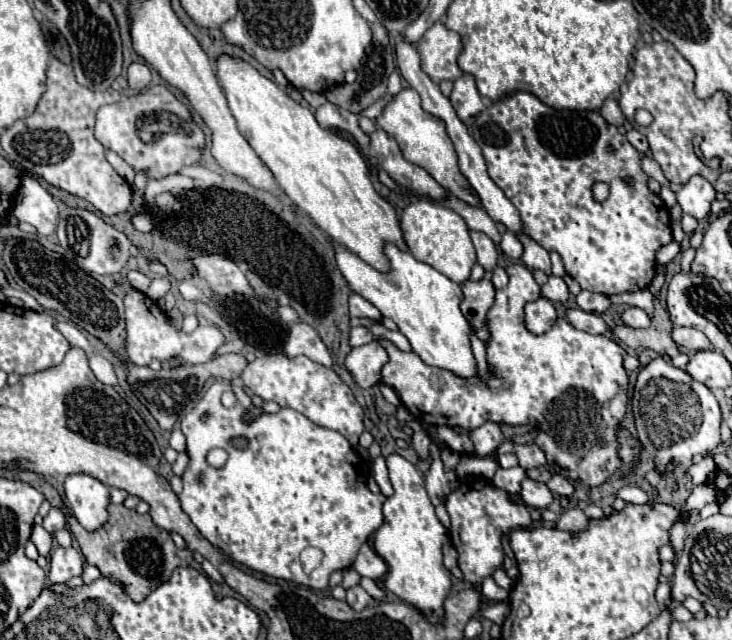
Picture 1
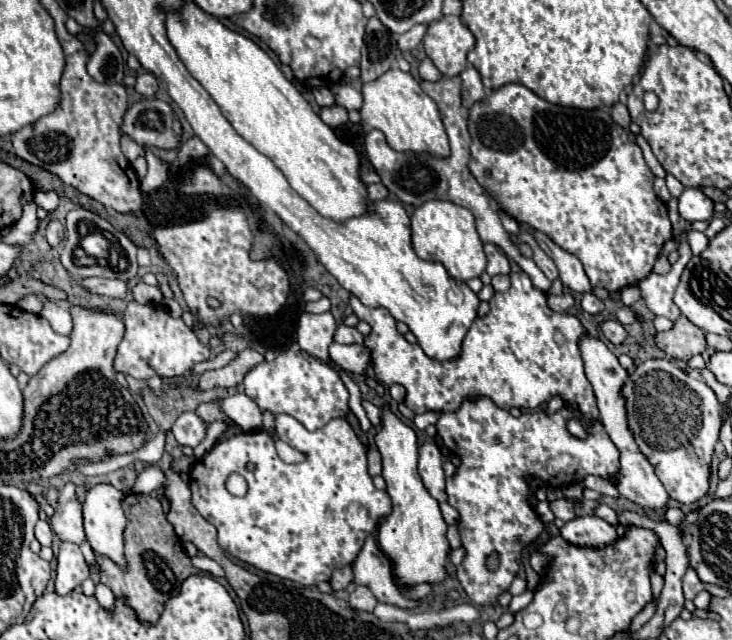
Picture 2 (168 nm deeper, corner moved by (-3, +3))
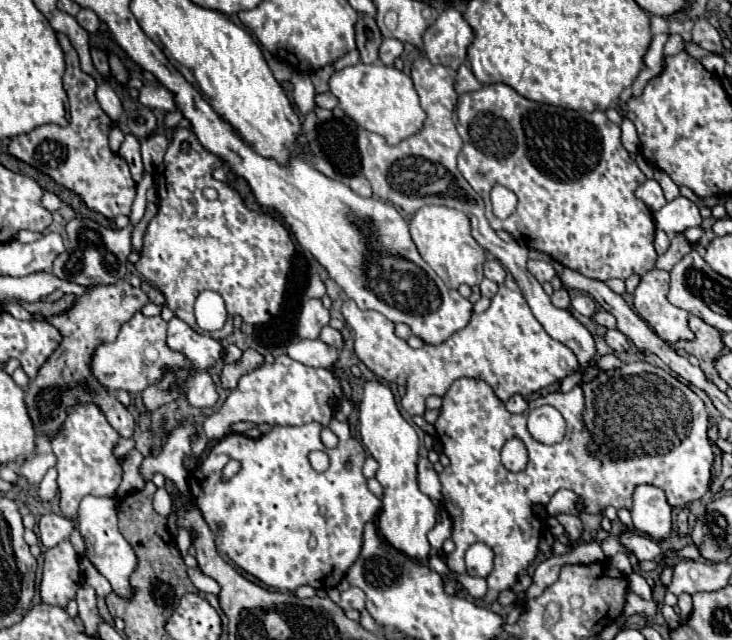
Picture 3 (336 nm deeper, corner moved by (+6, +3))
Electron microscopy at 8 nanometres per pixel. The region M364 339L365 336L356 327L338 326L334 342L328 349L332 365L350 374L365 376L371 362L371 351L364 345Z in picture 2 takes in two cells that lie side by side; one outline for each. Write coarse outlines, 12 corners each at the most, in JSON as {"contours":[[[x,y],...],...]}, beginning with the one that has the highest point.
{"contours":[[[341,324],[334,342],[364,344],[365,336],[356,327]],[[333,342],[333,366],[365,376],[371,362],[367,346]]]}

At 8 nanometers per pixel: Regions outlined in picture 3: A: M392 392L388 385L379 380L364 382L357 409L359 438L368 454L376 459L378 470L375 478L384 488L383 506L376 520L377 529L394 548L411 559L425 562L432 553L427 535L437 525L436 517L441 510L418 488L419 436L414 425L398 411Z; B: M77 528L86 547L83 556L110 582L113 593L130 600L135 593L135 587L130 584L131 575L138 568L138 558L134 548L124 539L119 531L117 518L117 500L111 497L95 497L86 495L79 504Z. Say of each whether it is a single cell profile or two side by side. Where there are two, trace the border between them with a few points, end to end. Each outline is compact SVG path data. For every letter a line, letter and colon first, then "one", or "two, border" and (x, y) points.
A: one
B: one

